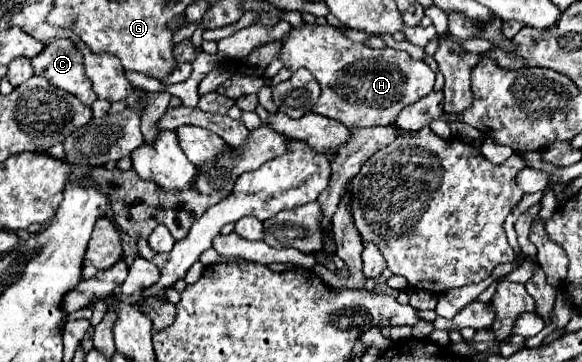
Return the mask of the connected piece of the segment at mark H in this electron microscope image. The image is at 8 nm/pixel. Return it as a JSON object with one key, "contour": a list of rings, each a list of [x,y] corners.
{"contour":[[[303,25],[301,29],[291,29],[283,39],[279,57],[285,67],[305,67],[319,81],[321,97],[313,113],[337,119],[353,129],[393,123],[407,105],[429,95],[435,83],[435,73],[425,61],[417,61],[409,53],[391,47],[369,49],[363,43],[347,39],[331,25]]]}

